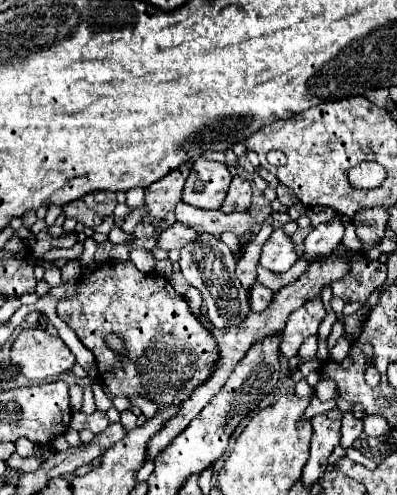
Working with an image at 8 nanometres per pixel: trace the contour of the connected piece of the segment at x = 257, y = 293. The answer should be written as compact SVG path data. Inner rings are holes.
M257 281L251 285L251 289L249 289L249 303L251 303L251 309L253 311L259 313L261 309L265 309L265 305L269 305L271 299L273 299L273 291L271 289L263 287Z

